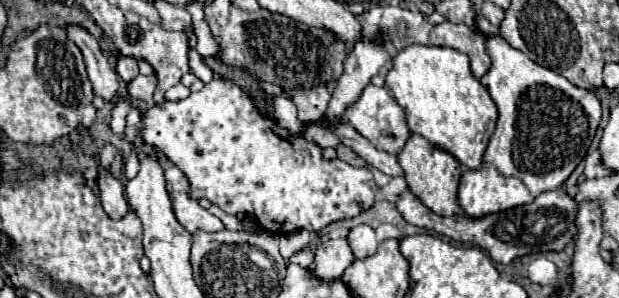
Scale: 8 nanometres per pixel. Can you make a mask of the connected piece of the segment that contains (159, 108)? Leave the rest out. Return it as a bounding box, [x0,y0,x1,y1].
[137,78,377,236]

